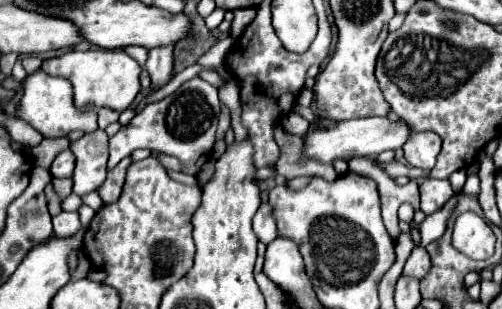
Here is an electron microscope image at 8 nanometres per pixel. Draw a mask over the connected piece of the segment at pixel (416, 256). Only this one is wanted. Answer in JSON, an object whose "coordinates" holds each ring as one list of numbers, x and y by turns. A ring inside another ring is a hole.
{"coordinates":[[416,246,410,254,410,258,406,260,406,266,404,266,404,276,410,276,410,278,416,278,416,280,422,280,424,274,428,274,428,270,432,268,432,262,428,258,428,252,426,248,422,246]]}

